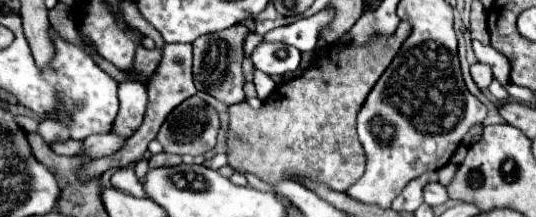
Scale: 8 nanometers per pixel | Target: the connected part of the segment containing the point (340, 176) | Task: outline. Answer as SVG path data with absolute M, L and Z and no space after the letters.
M402 21L392 37L376 39L368 47L338 49L328 45L302 77L278 85L260 111L254 111L246 101L232 105L228 109L228 165L264 183L312 179L334 191L346 191L360 179L366 161L356 135L356 113L410 31L410 23Z

